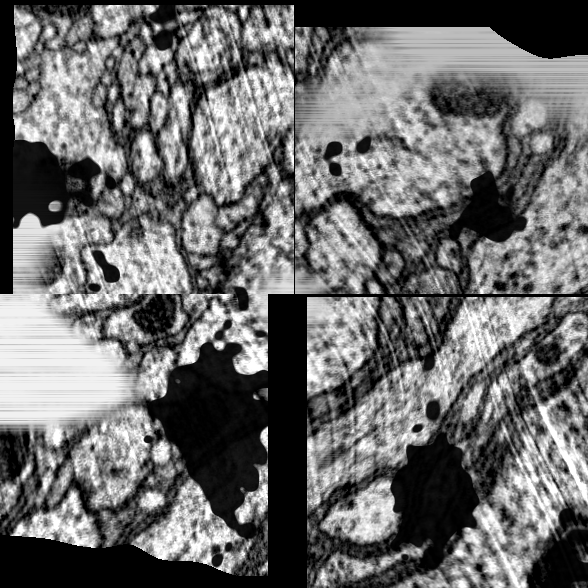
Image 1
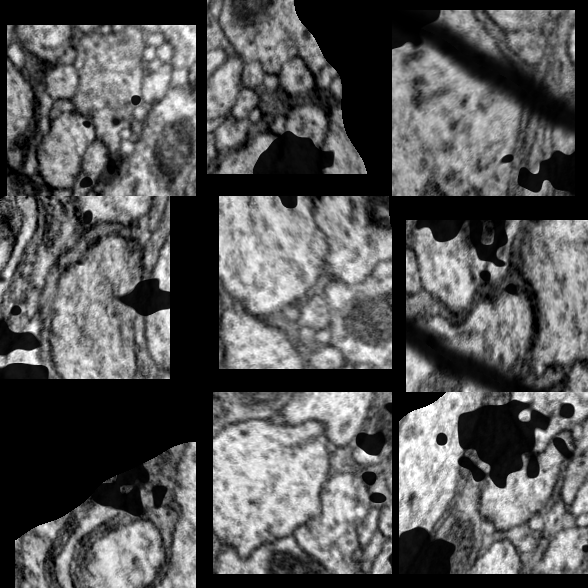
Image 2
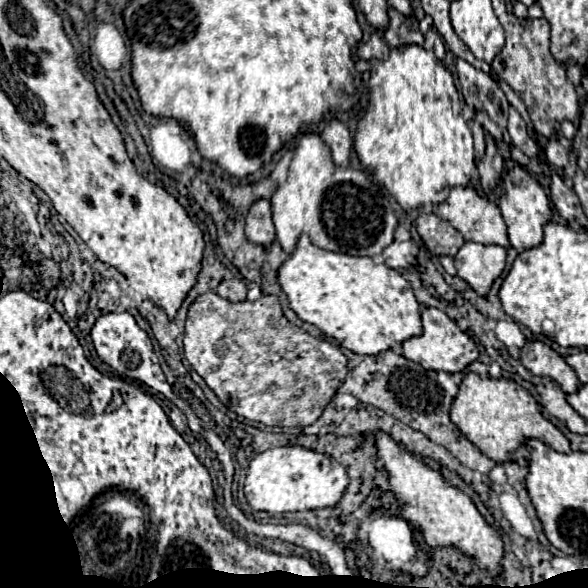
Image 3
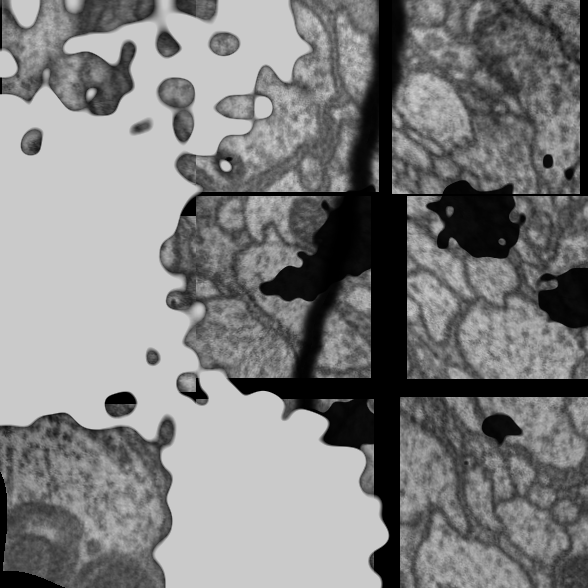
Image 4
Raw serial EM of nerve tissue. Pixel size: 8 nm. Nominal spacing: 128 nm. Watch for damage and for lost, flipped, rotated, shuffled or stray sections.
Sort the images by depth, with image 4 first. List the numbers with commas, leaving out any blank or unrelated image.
4, 3, 2, 1

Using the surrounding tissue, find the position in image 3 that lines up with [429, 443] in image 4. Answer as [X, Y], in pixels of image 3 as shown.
[502, 384]

